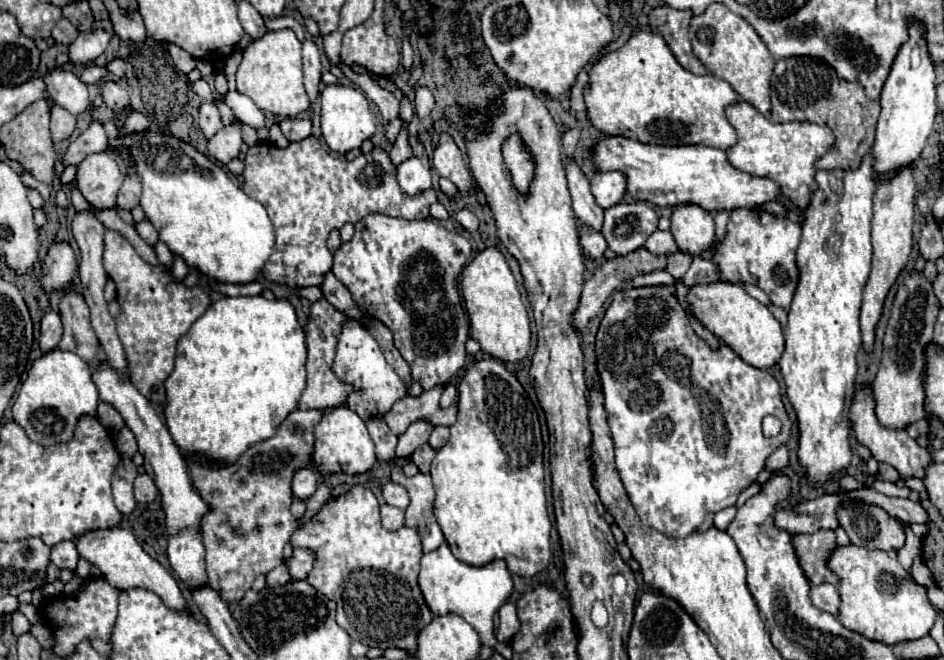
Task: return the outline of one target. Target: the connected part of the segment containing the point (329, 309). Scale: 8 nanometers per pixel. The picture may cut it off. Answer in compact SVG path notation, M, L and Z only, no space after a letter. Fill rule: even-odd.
M318 300L312 304L310 310L310 322L306 328L306 344L308 344L308 362L306 362L306 372L308 372L308 382L306 388L302 392L300 398L300 410L328 410L334 406L344 404L346 396L350 394L350 386L342 384L330 370L332 366L332 358L334 358L334 348L336 348L336 340L340 334L340 324L346 320L346 316L342 312L338 312L332 304L328 304L328 300Z

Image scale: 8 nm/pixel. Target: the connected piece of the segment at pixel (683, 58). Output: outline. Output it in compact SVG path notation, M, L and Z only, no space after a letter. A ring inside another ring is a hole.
M660 6L650 12L650 26L652 32L658 32L676 60L692 74L706 74L708 70L704 64L692 54L690 40L688 40L688 26L690 26L692 12L690 10L674 10L670 6Z

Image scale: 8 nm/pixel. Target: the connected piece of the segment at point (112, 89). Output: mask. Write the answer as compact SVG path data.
M104 80L98 84L100 86L100 94L104 98L104 104L116 112L122 112L128 104L130 104L130 96L126 92L126 88L122 86L122 82L114 82L114 80Z

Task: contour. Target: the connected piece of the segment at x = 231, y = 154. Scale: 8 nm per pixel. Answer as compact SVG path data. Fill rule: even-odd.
M234 120L232 124L224 126L216 136L208 140L208 152L222 164L228 164L240 154L242 146L242 122Z

